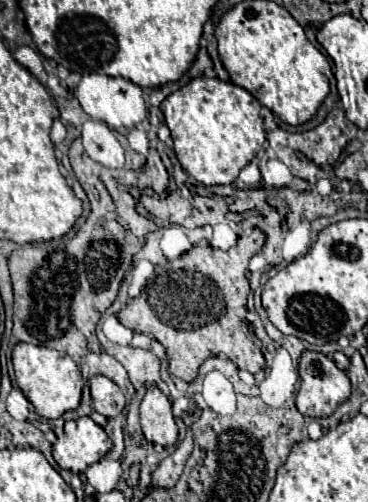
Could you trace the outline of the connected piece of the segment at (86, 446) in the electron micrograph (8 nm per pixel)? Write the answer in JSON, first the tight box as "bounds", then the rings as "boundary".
{"bounds":[54,417,112,473],"boundary":[[[80,417],[76,421],[66,421],[64,437],[54,445],[54,461],[74,473],[82,473],[86,467],[102,459],[112,447],[112,441],[100,425],[90,417]]]}

